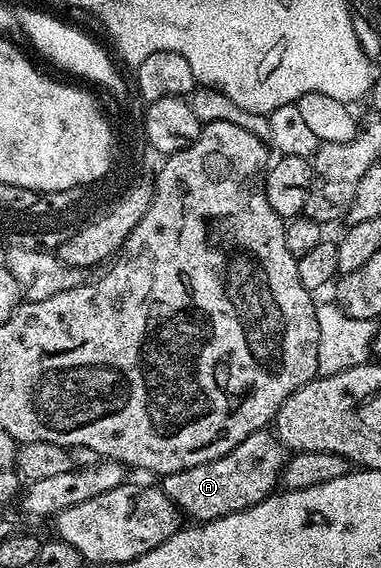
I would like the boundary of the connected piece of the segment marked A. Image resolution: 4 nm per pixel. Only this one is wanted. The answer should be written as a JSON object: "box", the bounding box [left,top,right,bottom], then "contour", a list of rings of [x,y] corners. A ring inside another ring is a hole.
{"box":[161,430,285,521],"contour":[[[270,430],[254,431],[229,453],[208,463],[193,465],[184,471],[164,475],[161,486],[164,493],[191,521],[210,521],[232,515],[267,499],[280,486],[285,448]]]}

